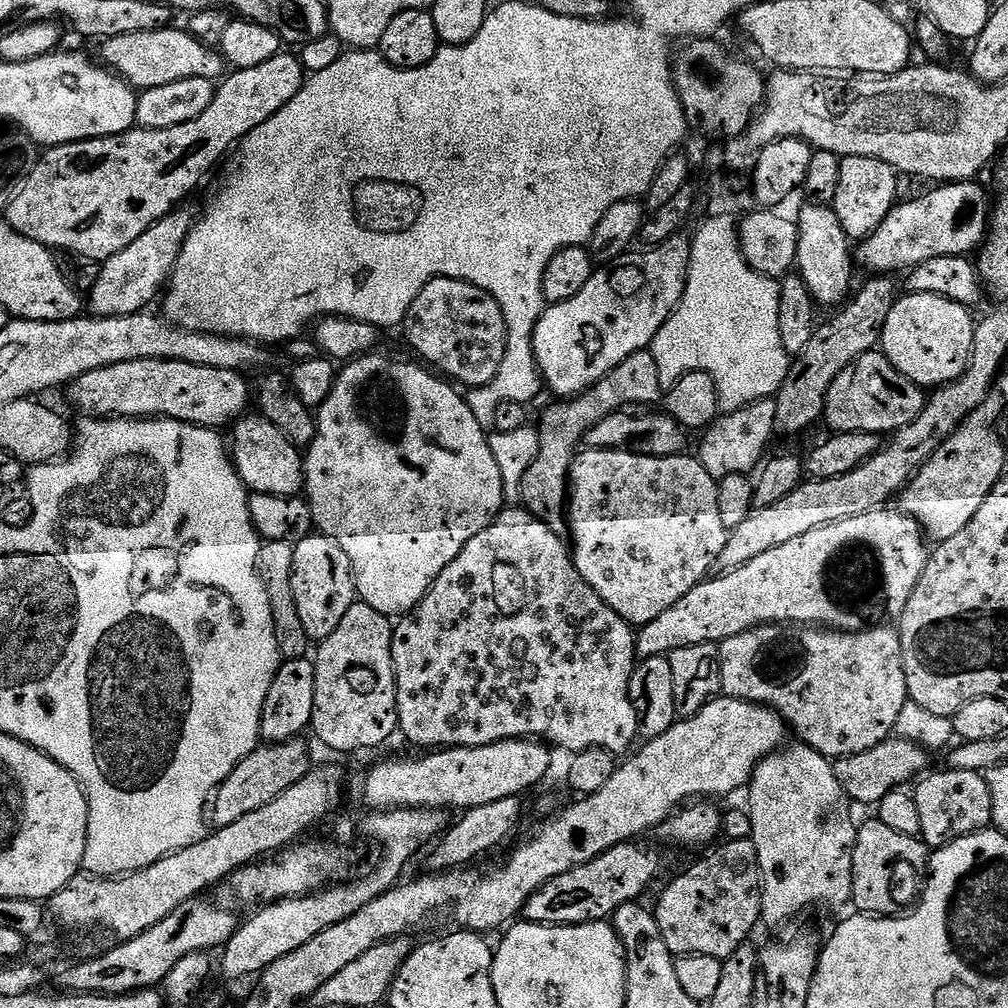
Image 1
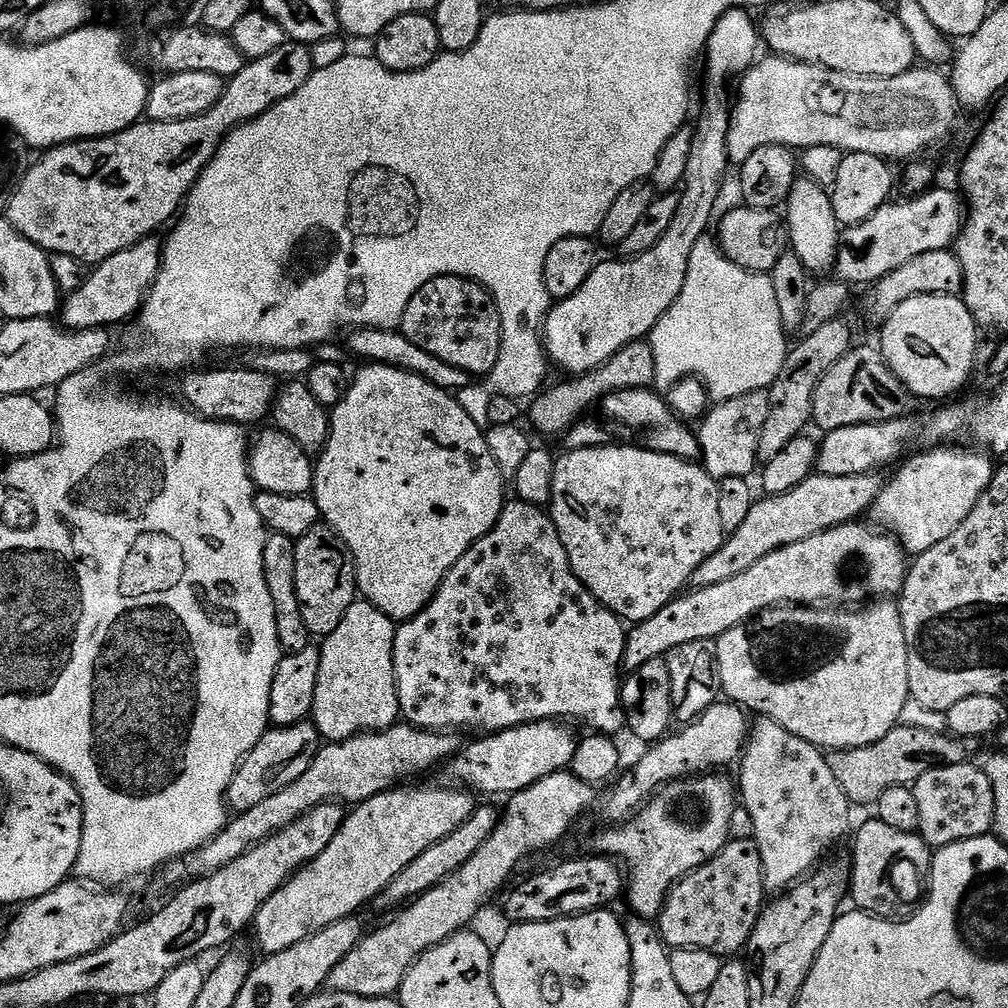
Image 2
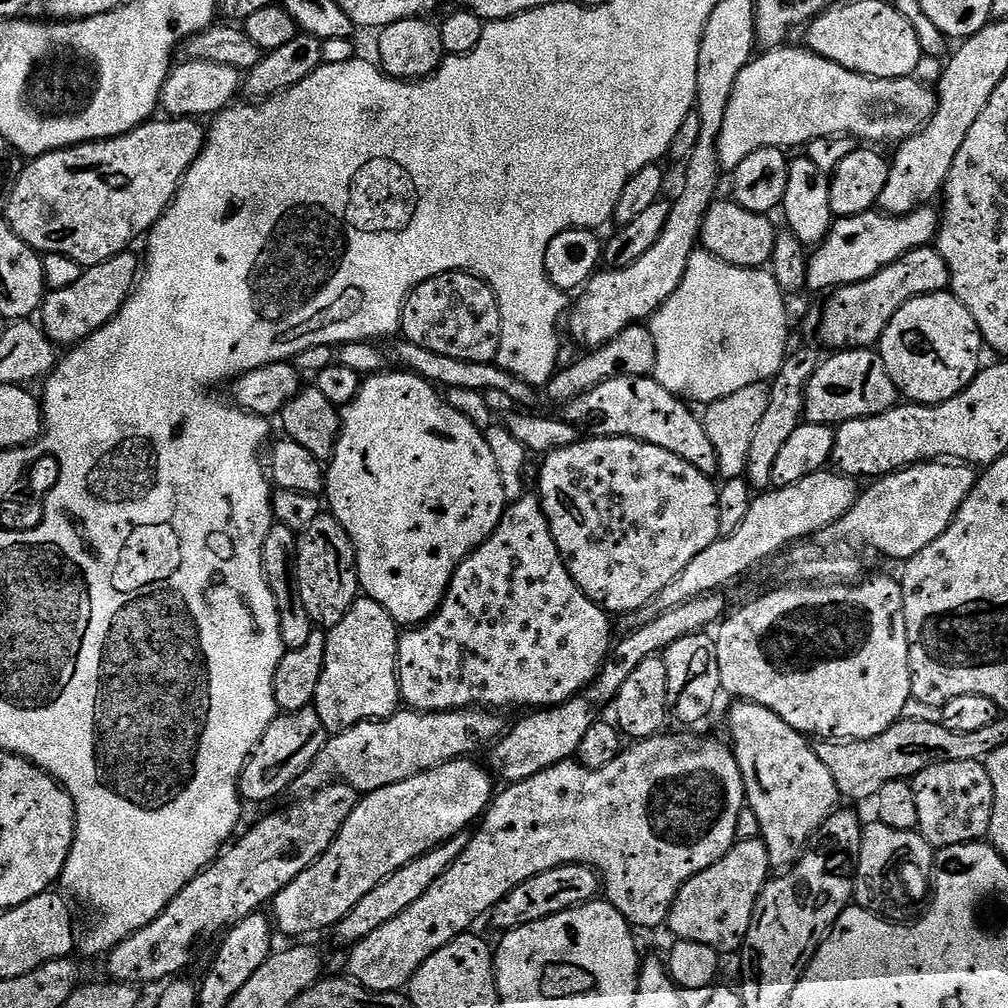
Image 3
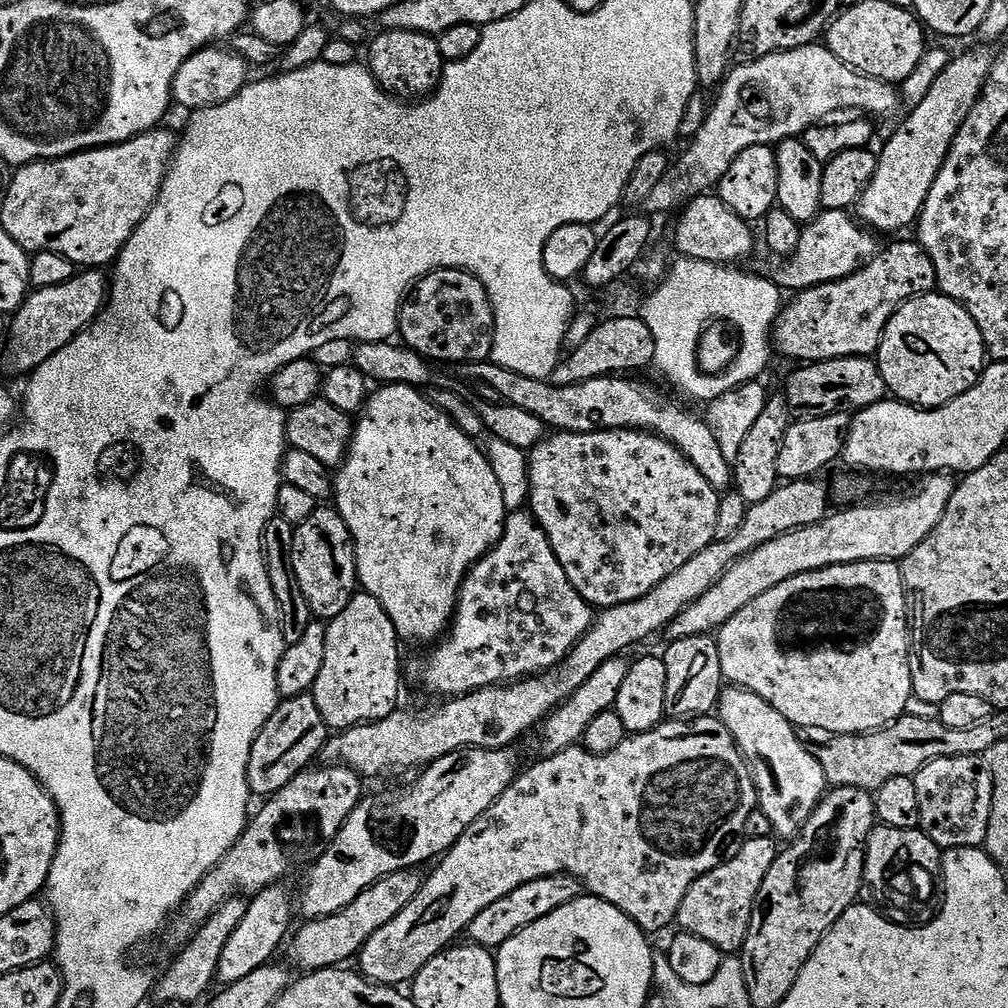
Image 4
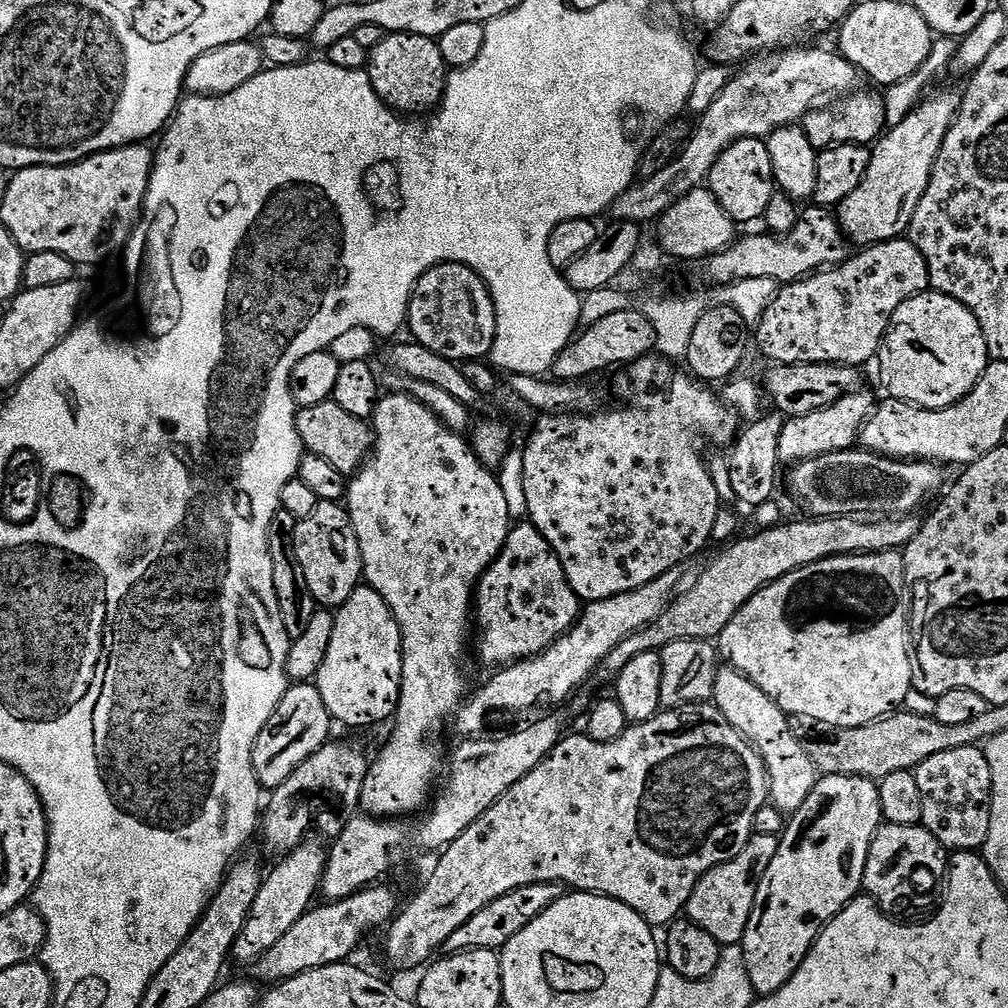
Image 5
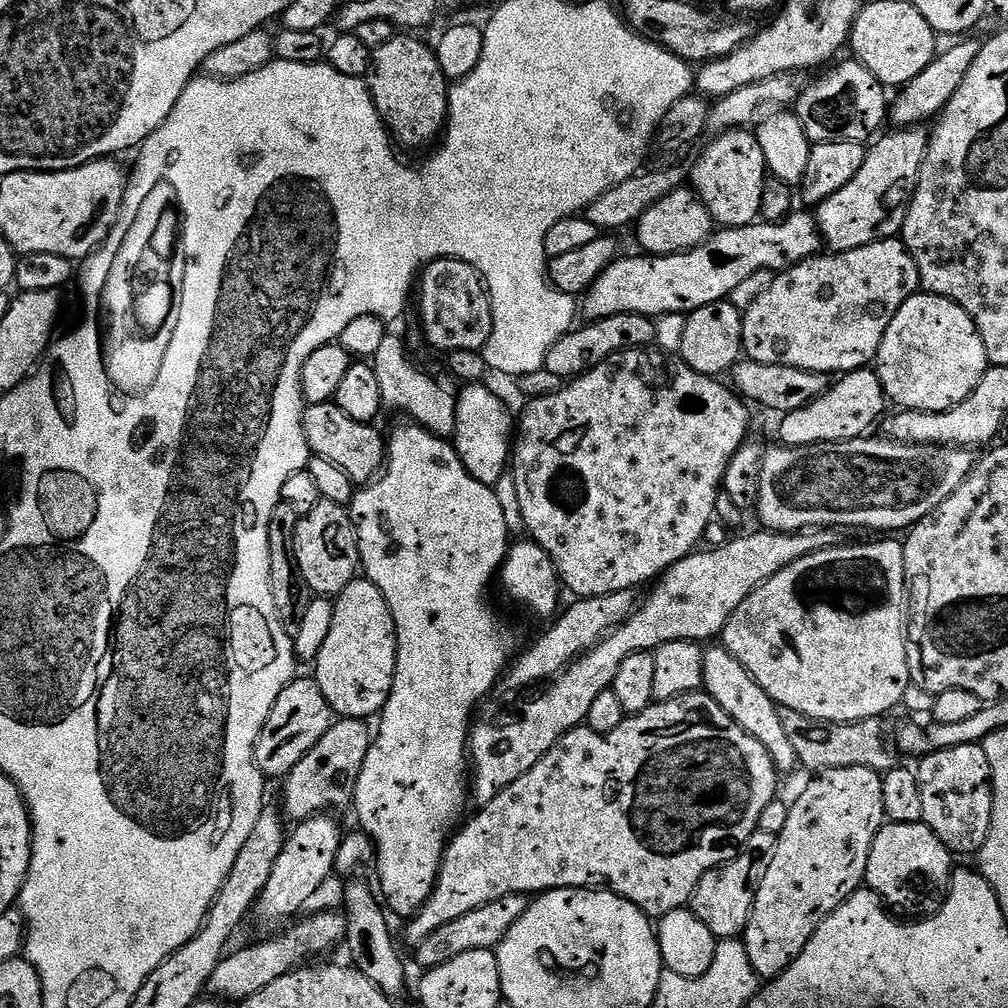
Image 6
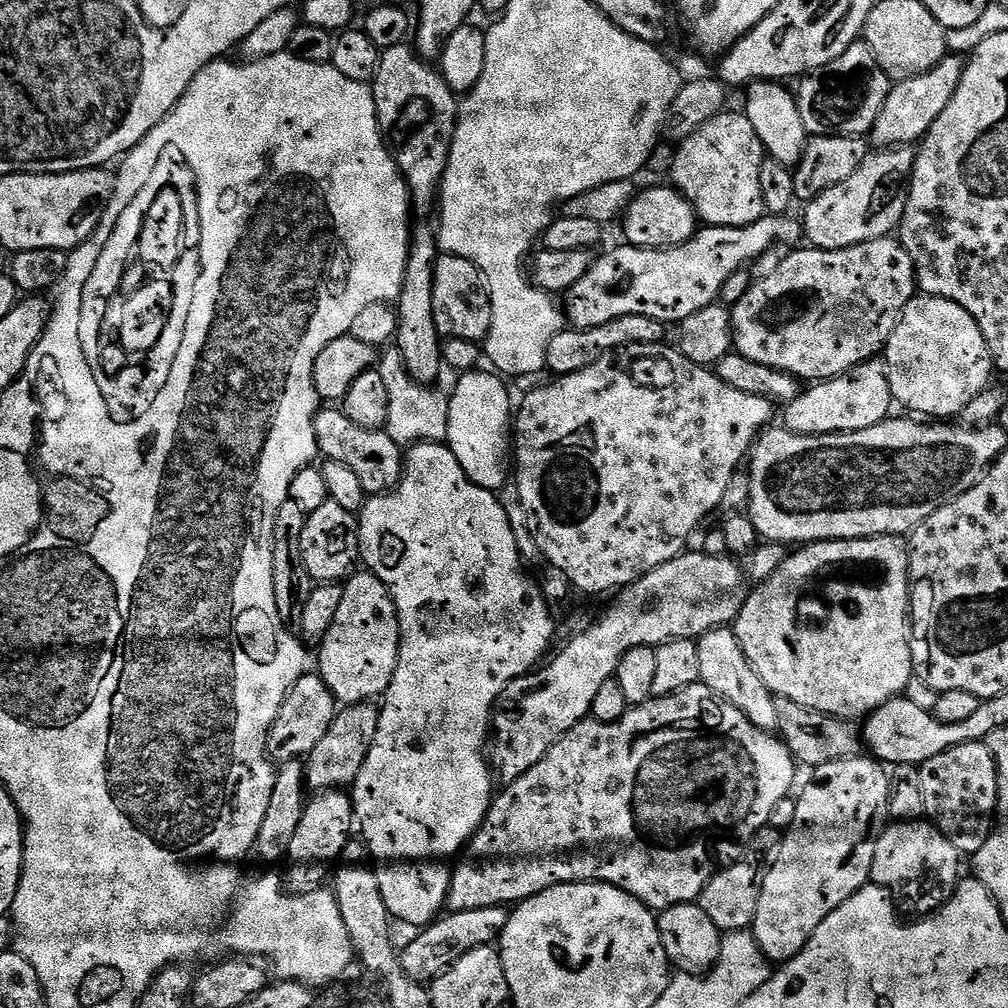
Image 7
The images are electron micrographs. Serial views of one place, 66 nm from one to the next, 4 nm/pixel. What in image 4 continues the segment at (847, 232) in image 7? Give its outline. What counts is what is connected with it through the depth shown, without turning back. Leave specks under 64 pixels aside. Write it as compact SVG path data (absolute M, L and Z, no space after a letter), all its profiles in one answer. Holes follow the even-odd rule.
M964 52L957 60L952 60L936 77L932 80L932 85L926 88L922 102L918 102L911 109L912 113L904 120L904 125L889 138L884 144L884 149L879 149L878 159L876 161L876 169L874 170L874 178L866 186L866 190L862 194L862 198L856 203L854 209L855 215L858 217L861 224L867 226L873 233L881 234L880 232L900 232L903 228L911 229L916 221L920 219L920 211L926 202L926 194L930 194L930 186L934 186L934 178L938 178L938 170L942 170L942 166L946 162L946 154L950 150L950 146L954 142L954 138L958 134L958 130L962 126L962 122L966 122L966 118L970 114L970 110L979 102L981 96L984 94L984 84L988 80L988 75L994 63L993 53L988 52Z

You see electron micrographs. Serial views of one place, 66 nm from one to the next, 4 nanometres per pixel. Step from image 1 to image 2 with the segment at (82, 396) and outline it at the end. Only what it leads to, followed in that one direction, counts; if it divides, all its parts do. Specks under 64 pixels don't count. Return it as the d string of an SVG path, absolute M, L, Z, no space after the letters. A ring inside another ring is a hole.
M243 366L216 368L213 372L196 371L200 370L185 371L184 381L180 384L180 392L185 400L183 403L196 415L205 416L207 420L225 420L227 424L241 426L256 423L259 425L269 419L278 391L275 376L255 372Z

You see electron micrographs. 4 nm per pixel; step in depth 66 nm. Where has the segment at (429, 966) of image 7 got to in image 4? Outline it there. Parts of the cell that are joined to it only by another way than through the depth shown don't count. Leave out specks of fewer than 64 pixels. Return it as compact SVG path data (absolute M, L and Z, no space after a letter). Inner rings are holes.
M565 872L538 878L534 882L526 882L526 886L518 886L518 890L510 890L506 898L498 898L494 906L486 906L486 910L482 910L482 914L478 914L474 922L470 922L466 930L467 939L477 944L479 948L498 950L507 940L514 938L518 930L526 930L526 926L534 926L538 918L546 918L546 914L554 914L558 906L566 906L566 902L574 902L581 894L580 881L566 875Z

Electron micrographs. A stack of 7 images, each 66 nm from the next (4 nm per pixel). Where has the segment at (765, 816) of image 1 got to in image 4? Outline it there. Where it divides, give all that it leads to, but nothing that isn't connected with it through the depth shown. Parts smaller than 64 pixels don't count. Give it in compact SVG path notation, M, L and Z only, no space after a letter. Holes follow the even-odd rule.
M735 686L725 687L720 693L718 719L730 730L738 750L748 761L752 781L756 783L759 811L770 818L773 833L784 842L799 836L830 785L822 766L818 766L818 758L802 746L796 725L782 718L782 714L778 714L770 702L758 698L758 694Z

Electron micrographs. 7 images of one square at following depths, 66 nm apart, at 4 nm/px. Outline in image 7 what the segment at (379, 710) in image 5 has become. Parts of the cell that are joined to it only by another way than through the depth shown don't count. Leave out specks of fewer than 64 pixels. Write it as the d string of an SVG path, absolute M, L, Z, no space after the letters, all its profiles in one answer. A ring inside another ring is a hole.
M357 571L343 581L343 586L334 626L330 626L326 638L318 646L318 674L334 694L337 705L366 704L383 697L394 678L400 653L400 623L387 586L372 572Z

